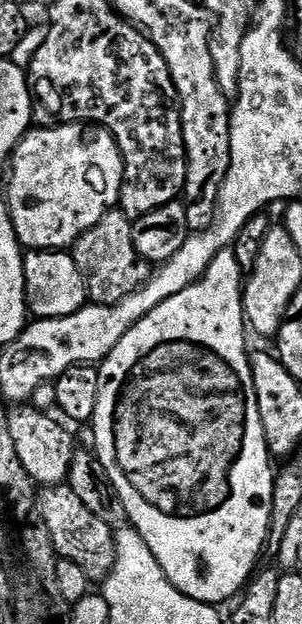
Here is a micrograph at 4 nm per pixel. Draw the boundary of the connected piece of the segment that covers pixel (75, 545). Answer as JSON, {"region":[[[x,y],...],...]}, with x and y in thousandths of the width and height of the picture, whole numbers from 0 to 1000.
{"region":[[[228,777],[156,779],[132,793],[132,817],[159,841],[159,854],[172,861],[179,881],[195,891],[225,899],[252,899],[252,905],[265,905],[265,912],[291,918],[298,929],[348,928],[384,893],[381,846],[354,833],[318,829],[291,816],[291,809],[278,809],[278,803],[265,803],[265,796],[238,790]]]}

